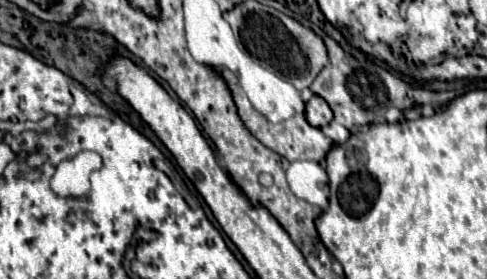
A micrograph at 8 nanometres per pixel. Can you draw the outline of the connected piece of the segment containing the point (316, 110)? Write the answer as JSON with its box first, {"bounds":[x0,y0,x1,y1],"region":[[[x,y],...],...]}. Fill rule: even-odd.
{"bounds":[306,95,332,127],"region":[[[312,95],[312,99],[306,103],[306,119],[312,127],[324,127],[332,121],[332,111],[322,97]]]}

